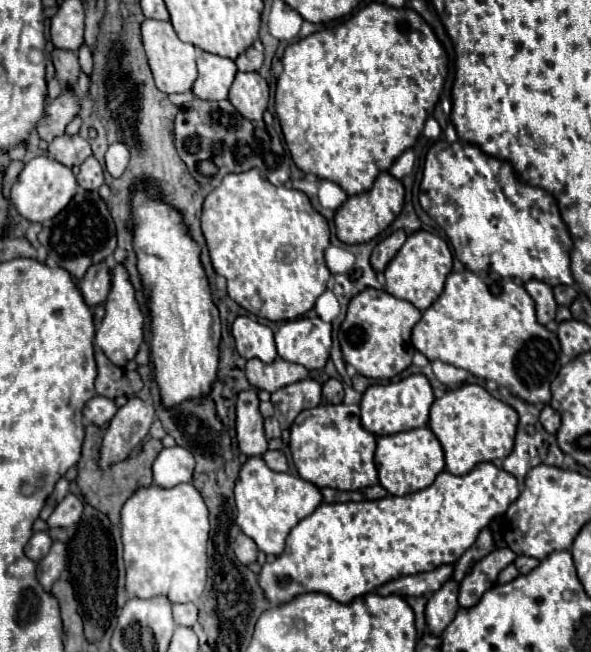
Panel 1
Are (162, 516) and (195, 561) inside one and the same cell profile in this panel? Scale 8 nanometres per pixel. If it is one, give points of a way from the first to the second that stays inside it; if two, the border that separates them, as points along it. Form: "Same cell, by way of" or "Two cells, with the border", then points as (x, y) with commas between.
Same cell, by way of (192, 561)

